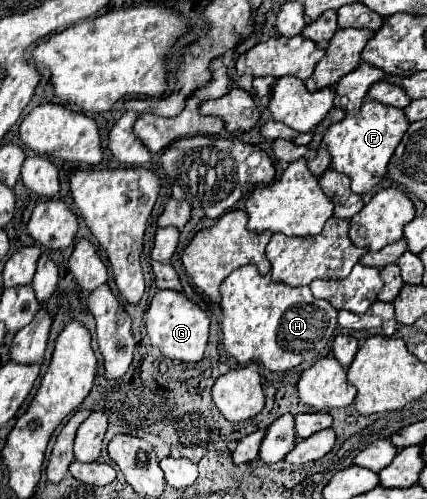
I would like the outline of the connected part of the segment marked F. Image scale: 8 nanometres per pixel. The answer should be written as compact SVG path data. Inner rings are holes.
M379 81L377 85L371 85L371 89L367 91L367 99L361 103L357 115L347 115L343 121L331 125L323 135L323 143L331 155L331 169L345 173L351 179L353 193L361 195L371 191L387 173L387 163L409 127L409 121L403 115L403 107L407 107L409 101L411 99L405 95L401 87L391 85L387 81Z

